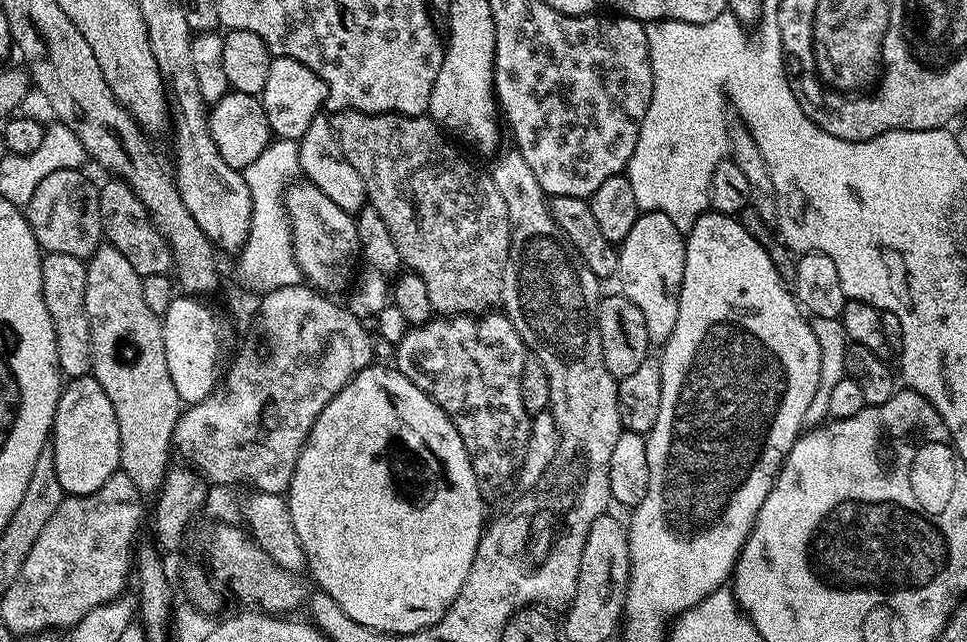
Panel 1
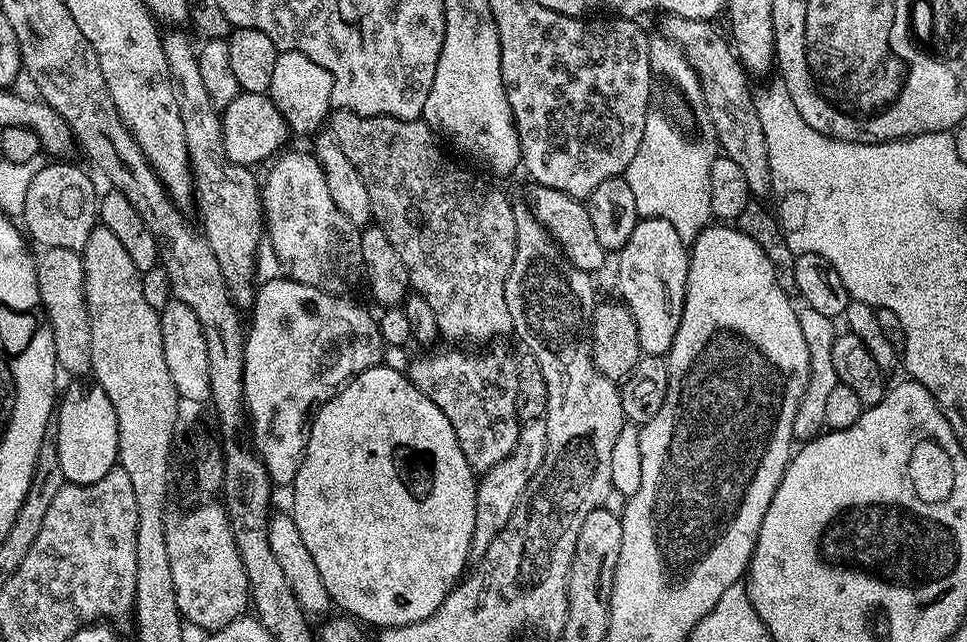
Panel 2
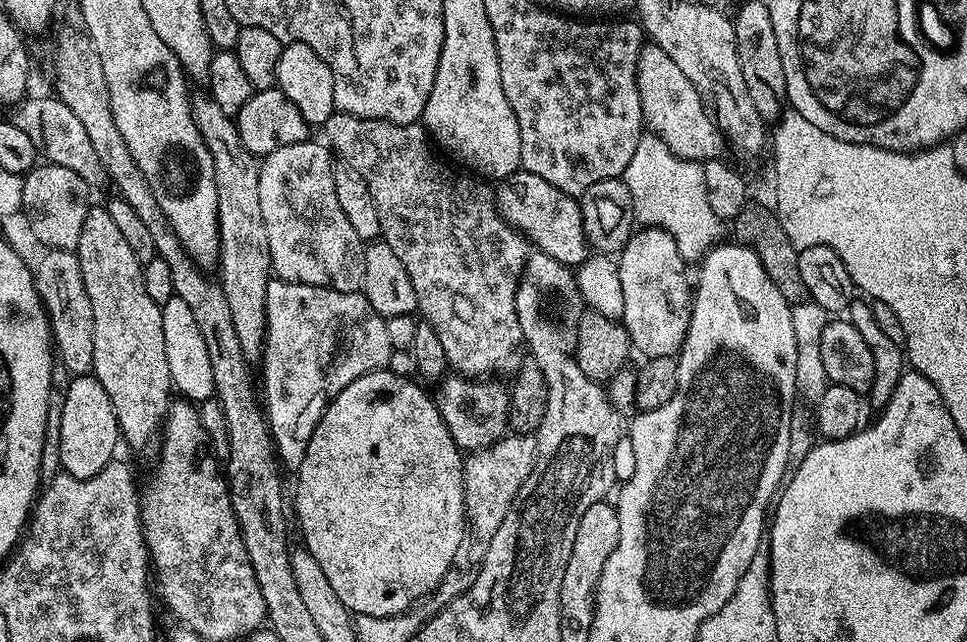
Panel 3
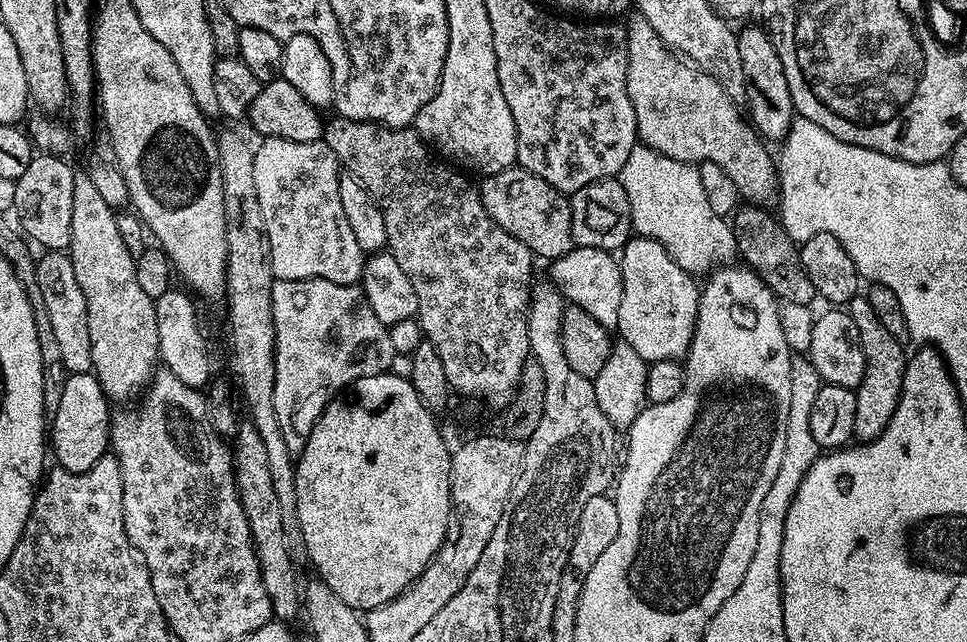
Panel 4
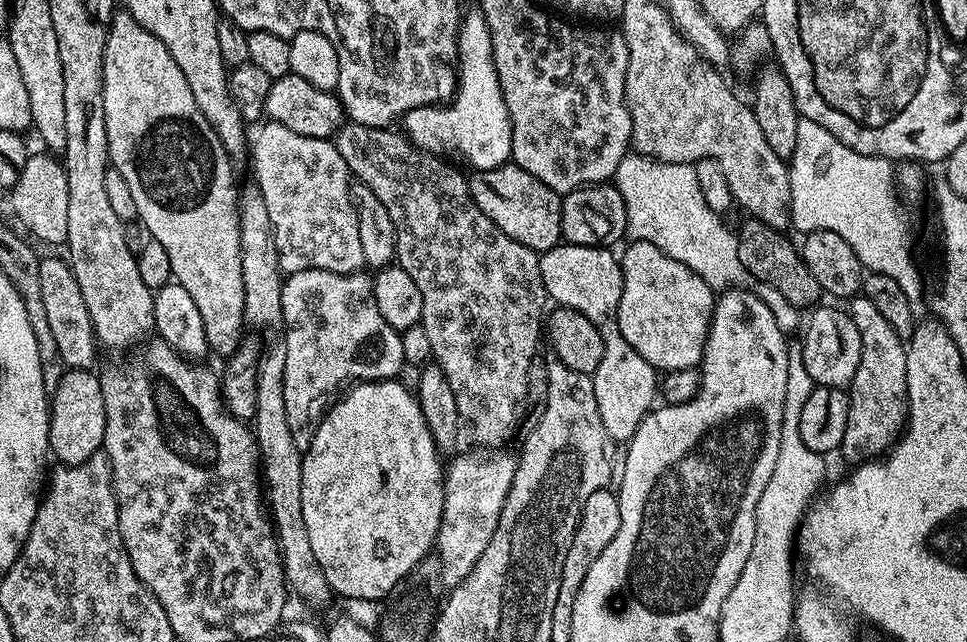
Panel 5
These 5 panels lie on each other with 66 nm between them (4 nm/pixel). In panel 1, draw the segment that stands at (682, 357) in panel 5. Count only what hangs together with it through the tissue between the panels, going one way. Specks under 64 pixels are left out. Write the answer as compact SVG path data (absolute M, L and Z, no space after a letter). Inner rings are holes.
M641 212L636 217L630 234L619 241L620 267L618 269L619 291L646 318L646 334L653 345L662 346L674 334L678 322L678 298L686 266L685 233L674 226L670 218L661 212Z

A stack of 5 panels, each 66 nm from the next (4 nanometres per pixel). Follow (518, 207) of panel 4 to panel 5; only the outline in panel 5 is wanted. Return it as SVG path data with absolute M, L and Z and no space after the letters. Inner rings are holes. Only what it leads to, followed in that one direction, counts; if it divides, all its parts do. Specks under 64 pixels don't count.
M514 162L500 168L473 171L467 177L468 189L482 214L502 230L502 234L510 234L514 242L522 242L530 250L541 254L561 243L562 237L562 199L561 193L550 190L546 182L538 182L534 174L522 170Z

